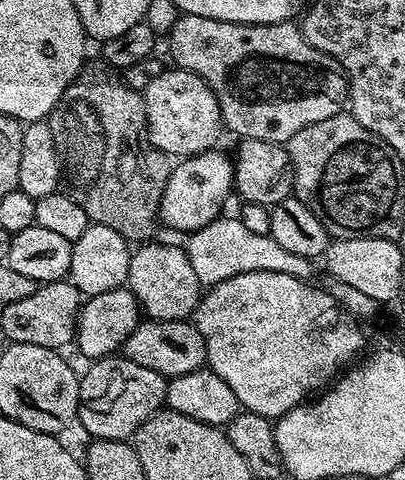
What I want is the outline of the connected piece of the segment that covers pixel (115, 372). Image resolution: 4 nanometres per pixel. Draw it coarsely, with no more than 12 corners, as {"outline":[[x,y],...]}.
{"outline":[[122,357],[78,376],[78,426],[130,440],[168,380]]}

